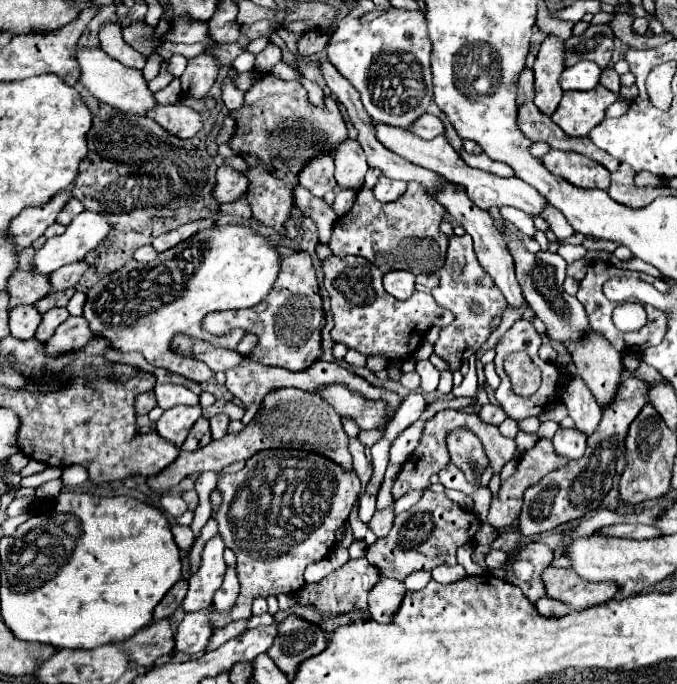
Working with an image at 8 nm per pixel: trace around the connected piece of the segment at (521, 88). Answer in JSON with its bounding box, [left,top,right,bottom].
[518,67,534,103]

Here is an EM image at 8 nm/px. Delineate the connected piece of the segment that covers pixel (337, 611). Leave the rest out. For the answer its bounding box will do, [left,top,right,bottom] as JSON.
[296,557,380,617]

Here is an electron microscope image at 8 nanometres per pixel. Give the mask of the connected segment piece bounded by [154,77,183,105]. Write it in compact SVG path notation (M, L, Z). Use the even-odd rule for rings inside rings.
M175 77L167 88L154 94L158 104L176 104L182 97L180 79Z

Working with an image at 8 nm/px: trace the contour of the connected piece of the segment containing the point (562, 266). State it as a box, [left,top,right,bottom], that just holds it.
[494,219,590,343]

